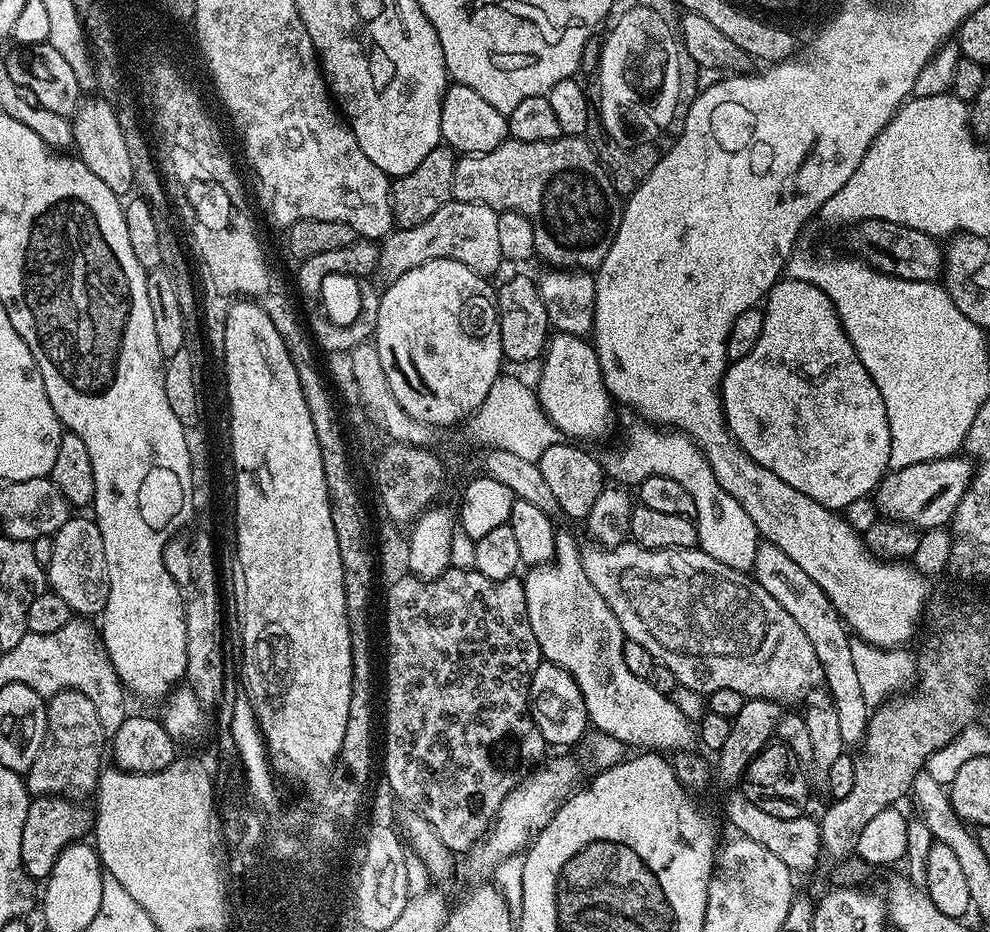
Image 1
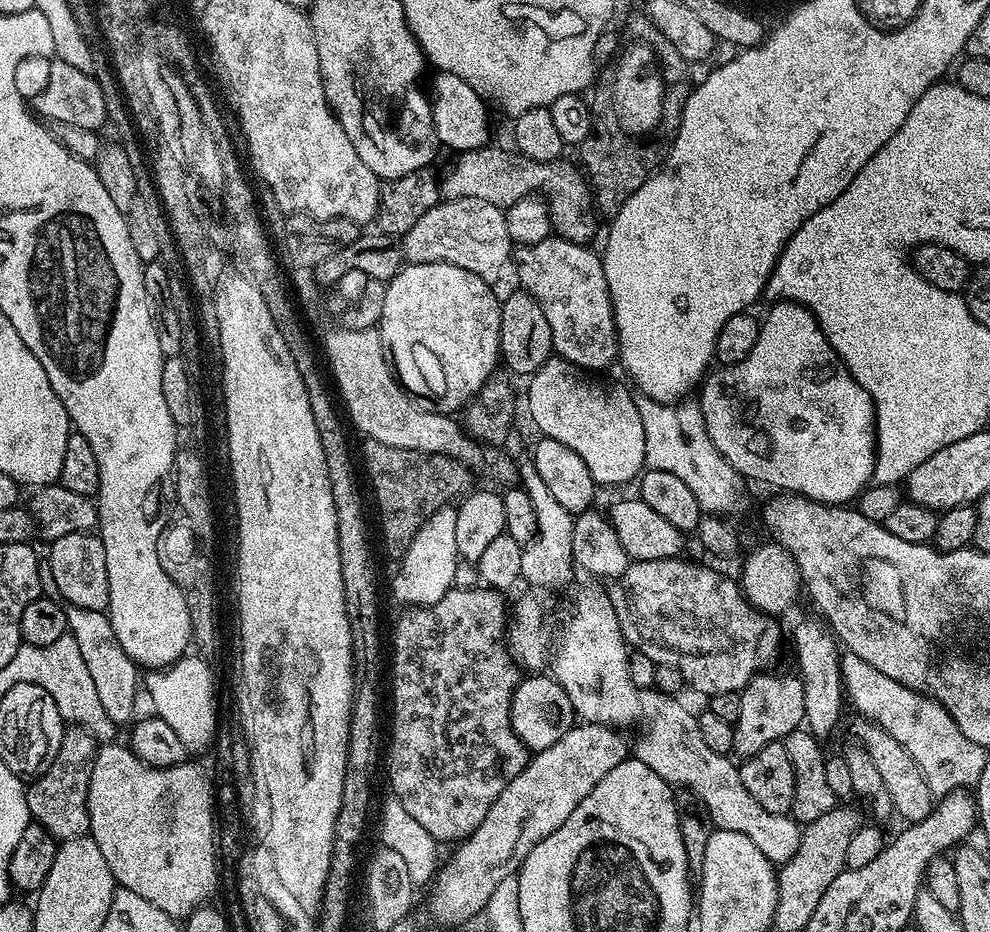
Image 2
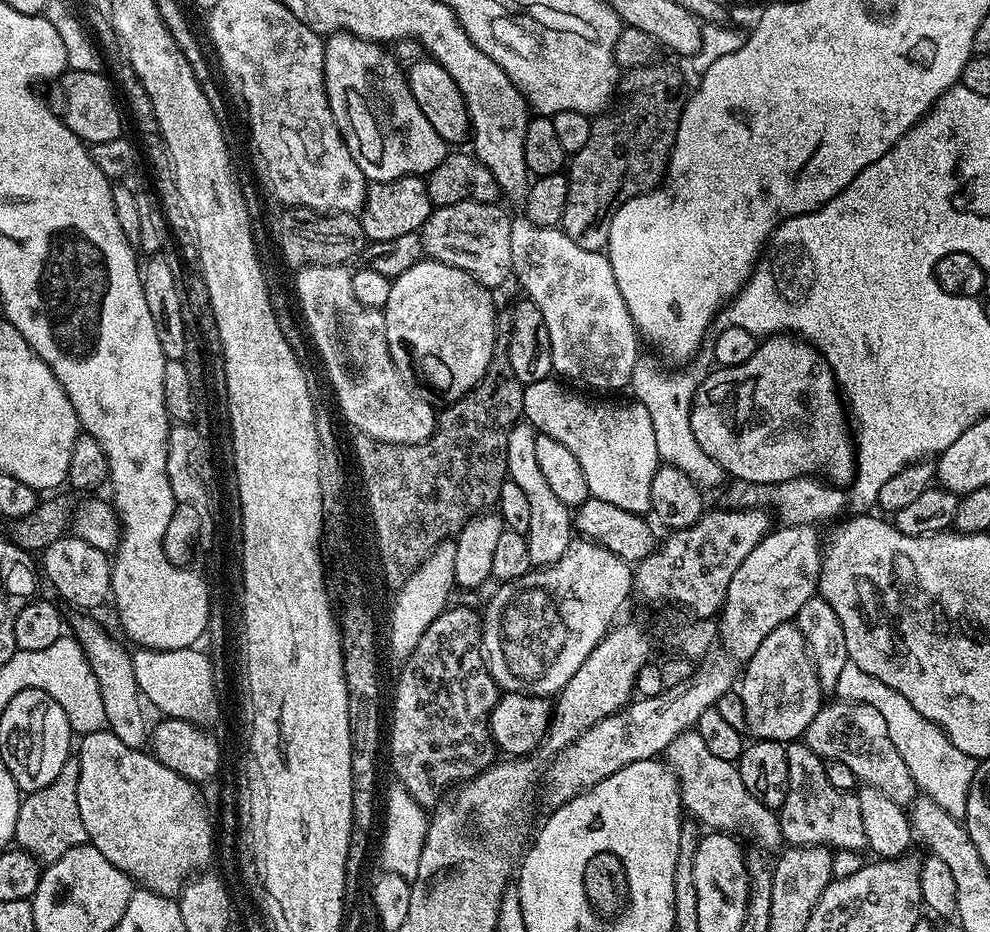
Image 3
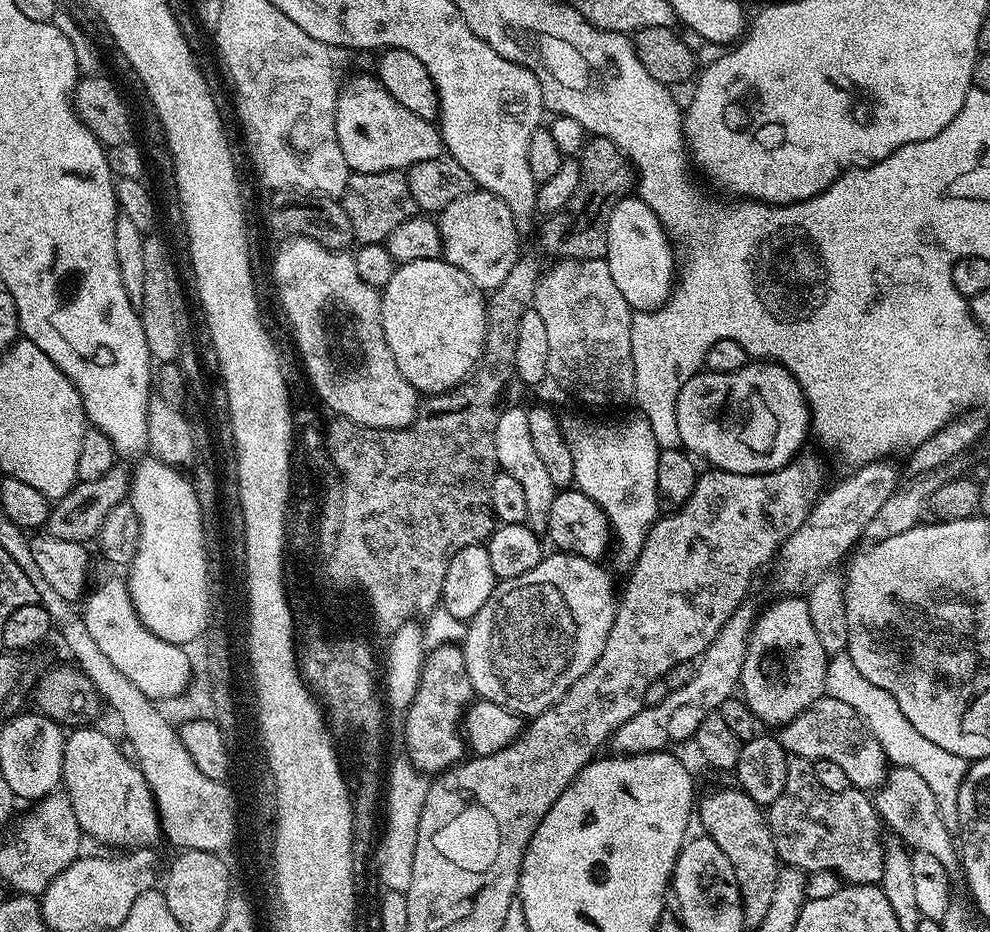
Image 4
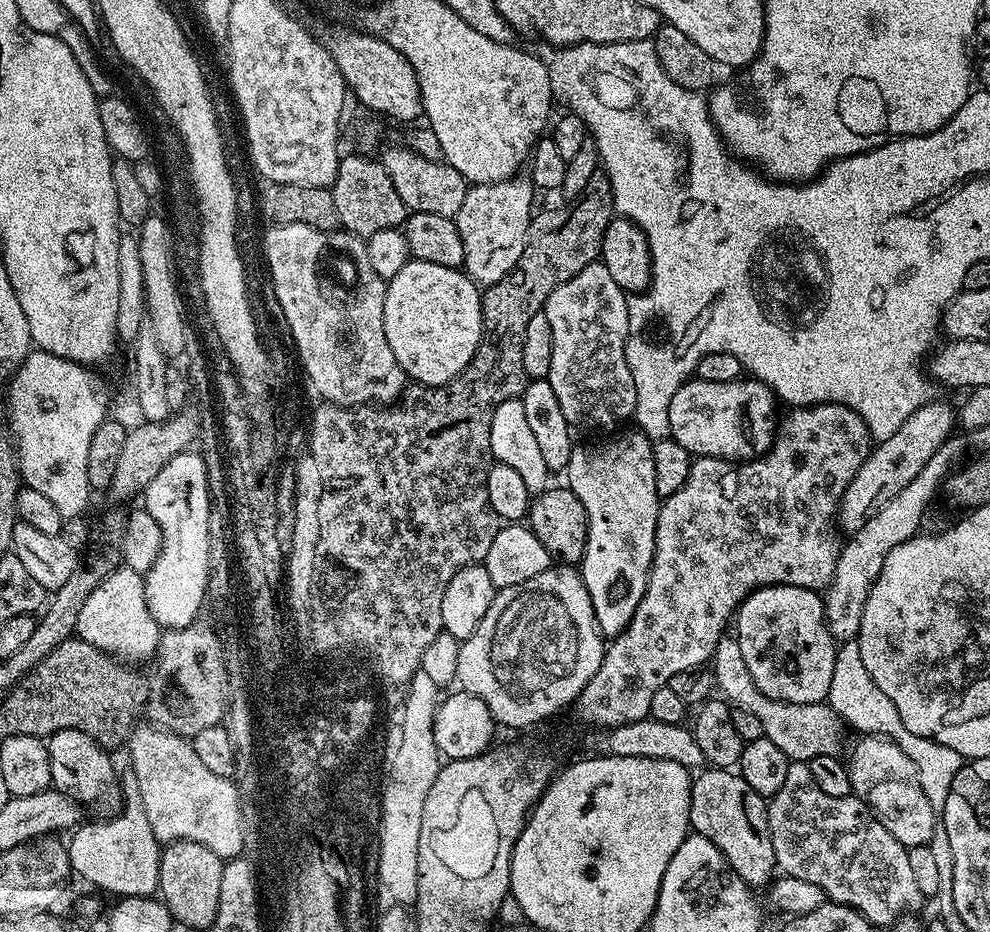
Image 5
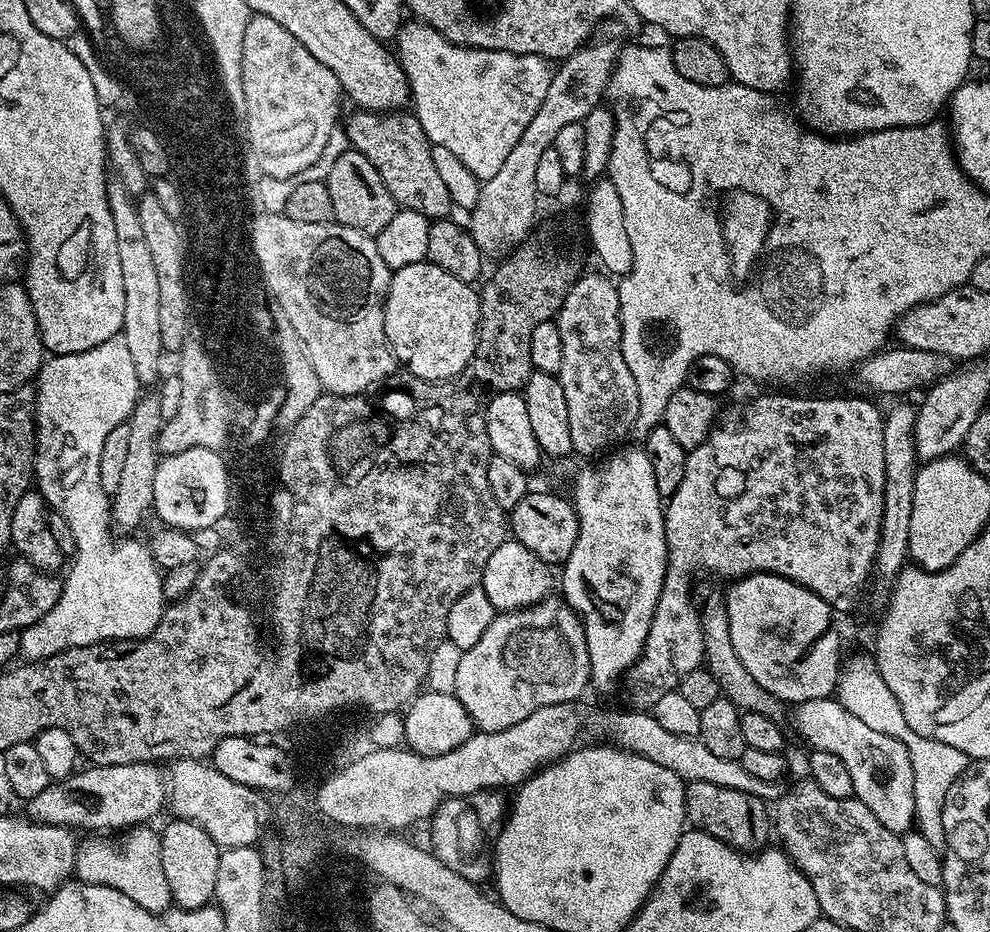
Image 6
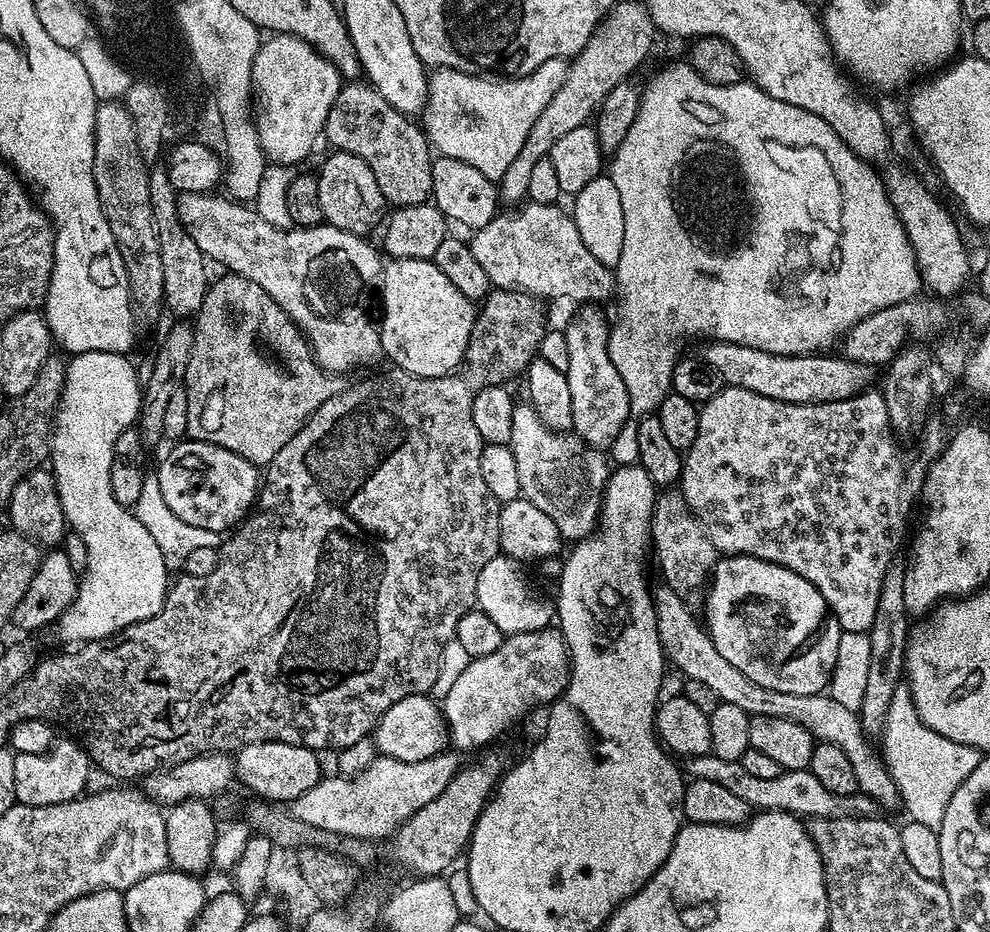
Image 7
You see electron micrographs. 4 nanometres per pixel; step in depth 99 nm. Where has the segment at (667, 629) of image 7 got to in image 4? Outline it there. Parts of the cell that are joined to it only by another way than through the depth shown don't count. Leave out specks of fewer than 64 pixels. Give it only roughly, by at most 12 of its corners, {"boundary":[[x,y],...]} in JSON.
{"boundary":[[893,767],[874,803],[909,849],[949,874],[962,861],[953,829],[914,770]]}

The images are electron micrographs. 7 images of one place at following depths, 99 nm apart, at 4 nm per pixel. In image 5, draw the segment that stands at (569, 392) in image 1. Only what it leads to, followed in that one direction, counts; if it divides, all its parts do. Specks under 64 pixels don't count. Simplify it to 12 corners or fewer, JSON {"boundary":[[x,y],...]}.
{"boundary":[[645,432],[577,443],[578,571],[605,637],[640,601],[658,497]]}

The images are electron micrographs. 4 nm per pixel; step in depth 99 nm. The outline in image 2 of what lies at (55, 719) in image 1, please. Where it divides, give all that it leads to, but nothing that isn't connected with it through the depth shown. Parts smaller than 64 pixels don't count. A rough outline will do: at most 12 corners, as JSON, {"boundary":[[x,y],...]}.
{"boundary":[[69,727],[27,785],[29,817],[57,842],[88,832],[97,740]]}

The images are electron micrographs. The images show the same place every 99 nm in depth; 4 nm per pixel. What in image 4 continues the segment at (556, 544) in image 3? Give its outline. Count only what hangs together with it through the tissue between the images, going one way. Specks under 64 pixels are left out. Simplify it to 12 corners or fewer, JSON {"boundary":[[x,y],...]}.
{"boundary":[[528,413],[494,430],[499,471],[526,493],[528,527],[547,533],[558,489],[530,439]]}

